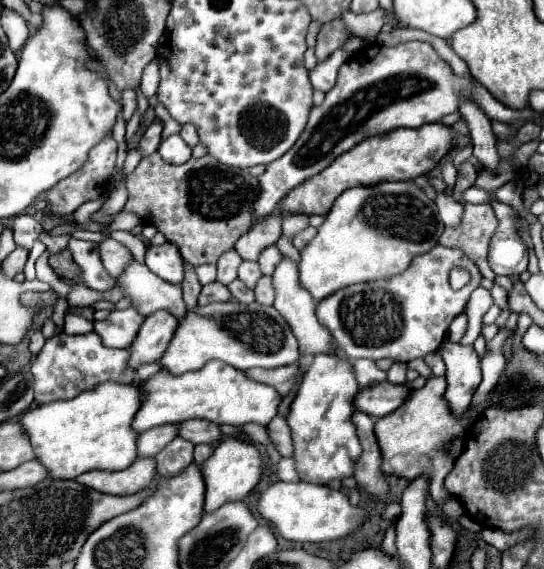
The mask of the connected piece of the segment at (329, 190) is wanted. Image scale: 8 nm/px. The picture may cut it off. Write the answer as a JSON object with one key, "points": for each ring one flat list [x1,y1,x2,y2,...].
{"points":[[424,124,424,128,396,128,396,132,370,136,364,144,356,144,352,152,334,160,320,176,312,176,294,188,286,200,280,202,280,208,286,212,304,212,308,216,322,214,326,216,332,208,334,200,348,188,354,186,374,186,380,182,400,182,414,180,426,172,430,172,438,162,454,148,454,130,444,124]]}

